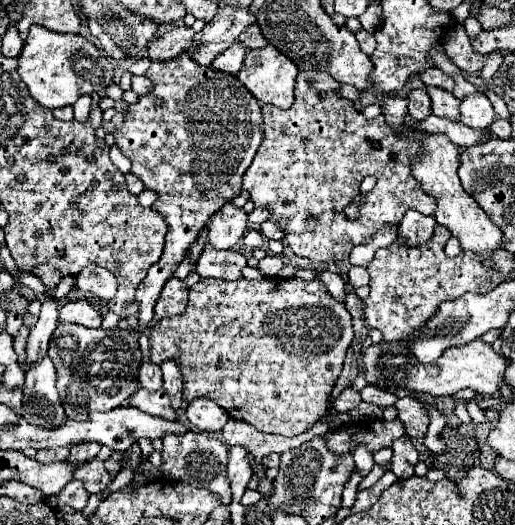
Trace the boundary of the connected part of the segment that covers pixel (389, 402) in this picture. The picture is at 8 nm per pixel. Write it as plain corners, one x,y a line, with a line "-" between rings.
365,386
365,390
361,392
361,396
363,396
365,402
377,404
377,406
381,406
381,408
393,406
393,404
399,400
393,392
385,392
385,390
381,390
381,388
369,388
369,386

